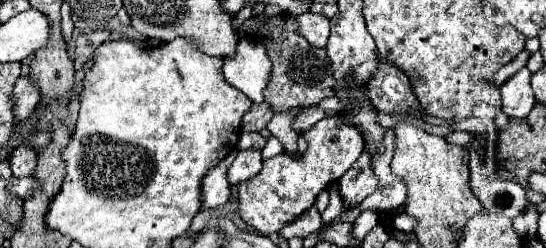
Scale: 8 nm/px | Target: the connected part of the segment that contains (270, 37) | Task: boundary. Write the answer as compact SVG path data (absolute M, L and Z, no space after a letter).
M272 16L266 20L258 30L258 40L262 40L270 60L272 60L272 74L270 82L264 90L264 100L270 104L274 112L282 112L288 108L306 108L318 104L322 98L334 96L334 70L332 62L326 54L326 48L312 48L302 36L292 32L292 22L296 16Z

